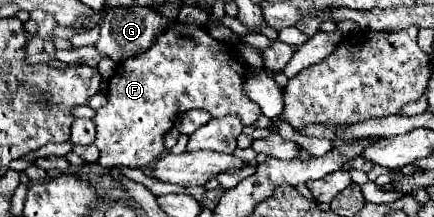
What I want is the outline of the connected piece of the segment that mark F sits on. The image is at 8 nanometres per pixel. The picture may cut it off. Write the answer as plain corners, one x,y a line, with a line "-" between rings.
173,23
155,41
155,47
149,47
149,51
145,51
143,55
135,55
119,63
117,75
109,83
109,93
107,93
109,101
105,107
97,109
97,115
93,119
93,123
97,125
95,147
101,151
99,165
103,169
111,169
113,165
141,169
155,163
165,153
165,145
163,145
165,133
173,127
177,115
189,109
205,109
211,113
211,117
239,115
245,125
253,125
261,115
261,109
245,97
243,75
245,75
245,67
239,63
237,51
231,45
213,39
203,27

